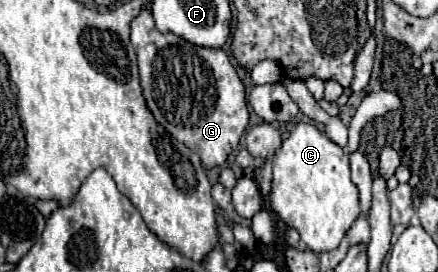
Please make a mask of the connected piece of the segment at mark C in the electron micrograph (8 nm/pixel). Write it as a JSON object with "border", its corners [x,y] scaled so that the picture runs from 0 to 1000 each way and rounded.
{"border":[[[680,449],[621,588],[626,654],[616,757],[658,831],[676,838],[699,912],[721,934],[772,912],[790,846],[822,794],[817,691],[799,662],[795,566],[721,463]]]}

